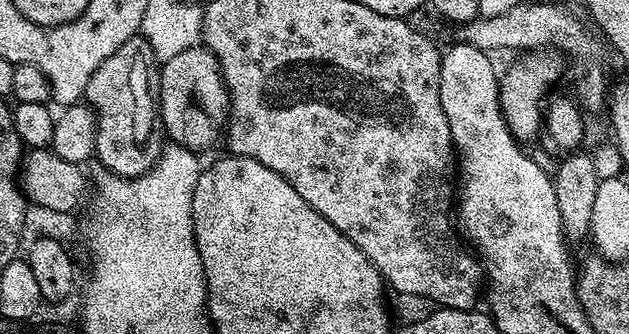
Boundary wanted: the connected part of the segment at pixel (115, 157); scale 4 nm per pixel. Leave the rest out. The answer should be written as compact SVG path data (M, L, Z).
M141 34L129 38L94 70L90 82L86 86L83 99L95 113L96 146L95 159L100 159L100 168L114 173L116 176L143 176L154 163L154 156L148 153L148 143L152 140L152 127L158 124L158 100L154 95L154 81L158 76L158 61L151 49L150 42Z

